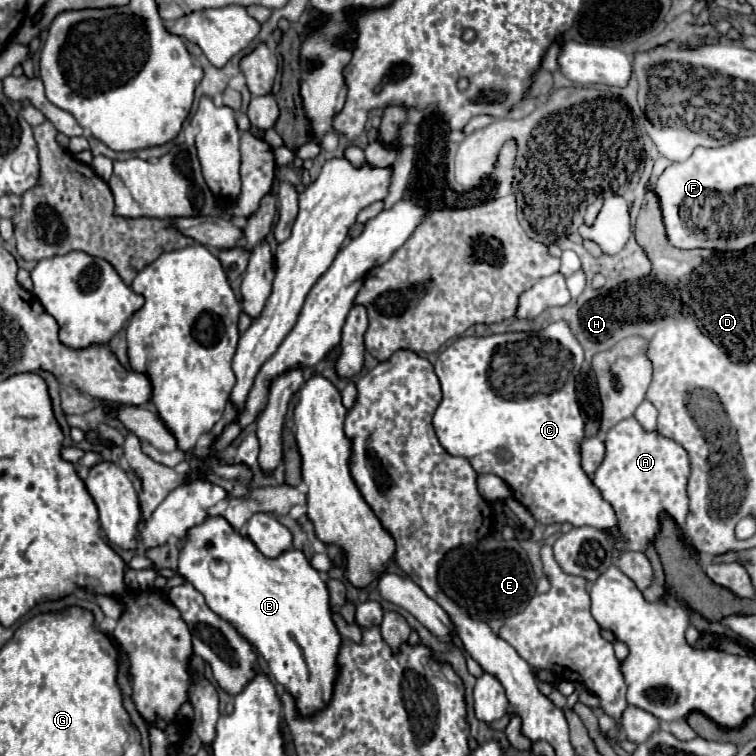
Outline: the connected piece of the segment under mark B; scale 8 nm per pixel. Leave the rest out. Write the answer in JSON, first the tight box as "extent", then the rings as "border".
{"extent":[177,517,343,715],"border":[[[207,517],[201,525],[195,525],[187,533],[187,541],[181,547],[177,573],[189,579],[195,589],[203,593],[211,611],[233,623],[237,631],[263,655],[273,679],[283,685],[289,695],[295,695],[299,715],[315,715],[315,711],[327,707],[331,701],[331,691],[335,689],[335,679],[339,677],[337,657],[343,639],[333,621],[327,583],[301,551],[293,549],[281,553],[277,559],[269,559],[223,517]]]}

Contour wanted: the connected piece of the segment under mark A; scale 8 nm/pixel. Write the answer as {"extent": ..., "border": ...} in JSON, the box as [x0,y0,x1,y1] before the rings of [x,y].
{"extent":[593,417,691,551],"border":[[[635,417],[619,421],[605,435],[605,459],[595,471],[593,485],[603,499],[611,503],[619,527],[619,535],[611,533],[613,547],[617,551],[647,551],[649,543],[655,543],[655,531],[659,531],[659,515],[667,511],[679,527],[683,527],[689,503],[687,503],[687,479],[691,475],[691,461],[687,451],[673,439],[659,435],[659,431],[645,431]]]}

